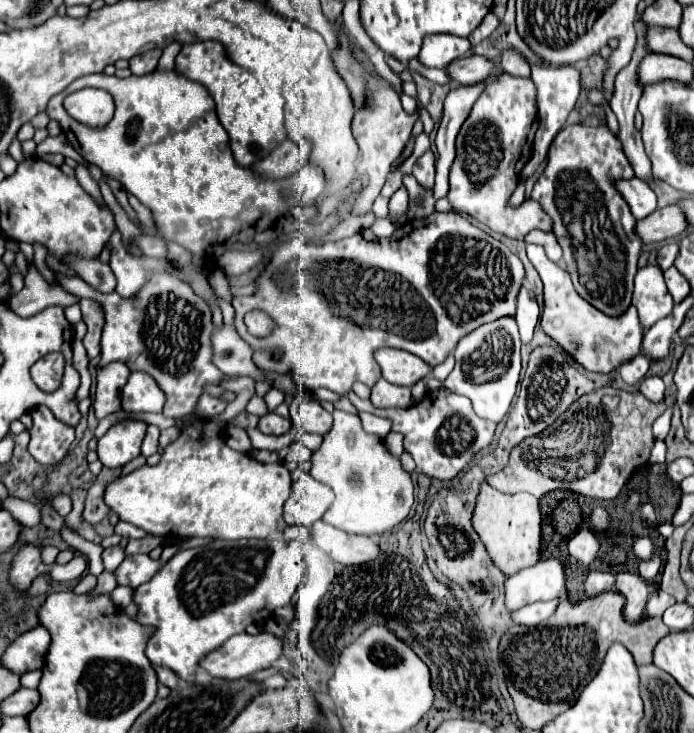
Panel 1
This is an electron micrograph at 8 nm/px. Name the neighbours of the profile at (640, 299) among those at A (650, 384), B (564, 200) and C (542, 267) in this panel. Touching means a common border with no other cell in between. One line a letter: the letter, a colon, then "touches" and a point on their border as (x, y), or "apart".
A: apart
B: touches (632, 286)
C: touches (638, 316)

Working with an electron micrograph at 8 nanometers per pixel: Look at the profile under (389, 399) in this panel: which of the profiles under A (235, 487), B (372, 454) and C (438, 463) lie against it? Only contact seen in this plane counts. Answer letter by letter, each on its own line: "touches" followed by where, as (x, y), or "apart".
A: apart
B: apart
C: touches (387, 407)

